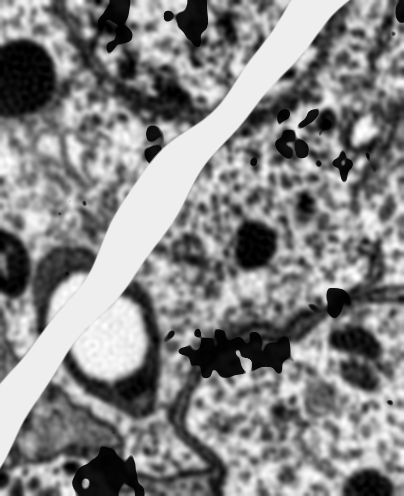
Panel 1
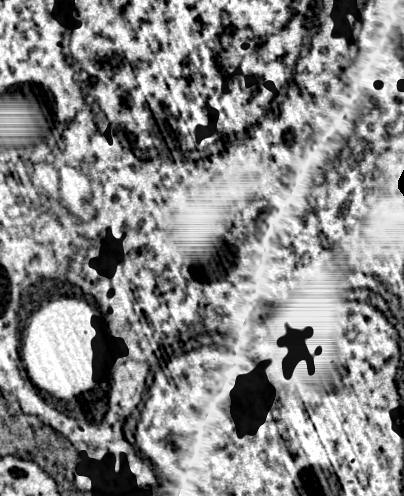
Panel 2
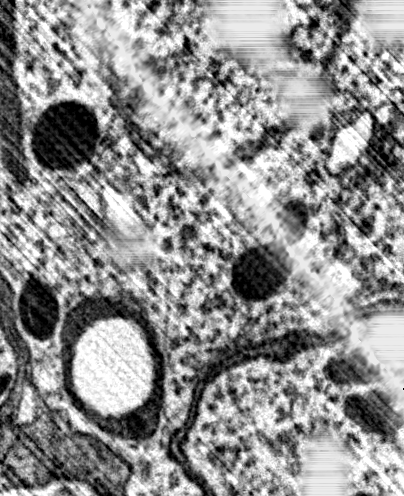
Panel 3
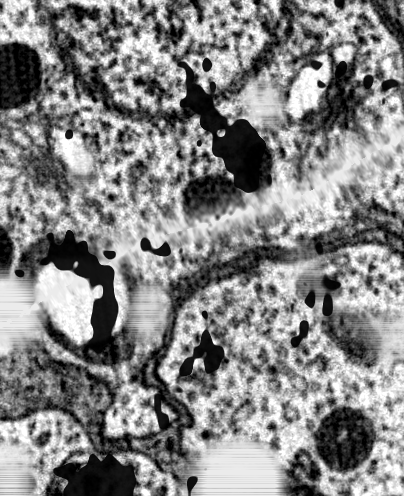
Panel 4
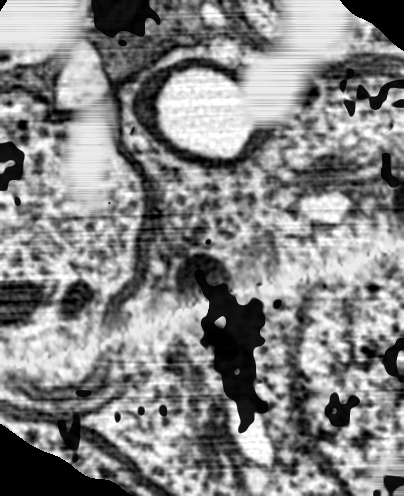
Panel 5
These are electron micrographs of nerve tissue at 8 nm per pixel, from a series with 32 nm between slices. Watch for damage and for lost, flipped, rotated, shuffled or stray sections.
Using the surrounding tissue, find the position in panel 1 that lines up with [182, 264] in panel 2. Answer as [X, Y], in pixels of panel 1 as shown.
[225, 252]

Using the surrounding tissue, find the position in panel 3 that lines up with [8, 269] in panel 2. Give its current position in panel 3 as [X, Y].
[54, 290]

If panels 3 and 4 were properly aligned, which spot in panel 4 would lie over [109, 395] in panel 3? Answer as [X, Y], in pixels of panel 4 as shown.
[84, 323]

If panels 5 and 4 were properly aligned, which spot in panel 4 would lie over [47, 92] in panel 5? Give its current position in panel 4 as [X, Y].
[165, 434]

